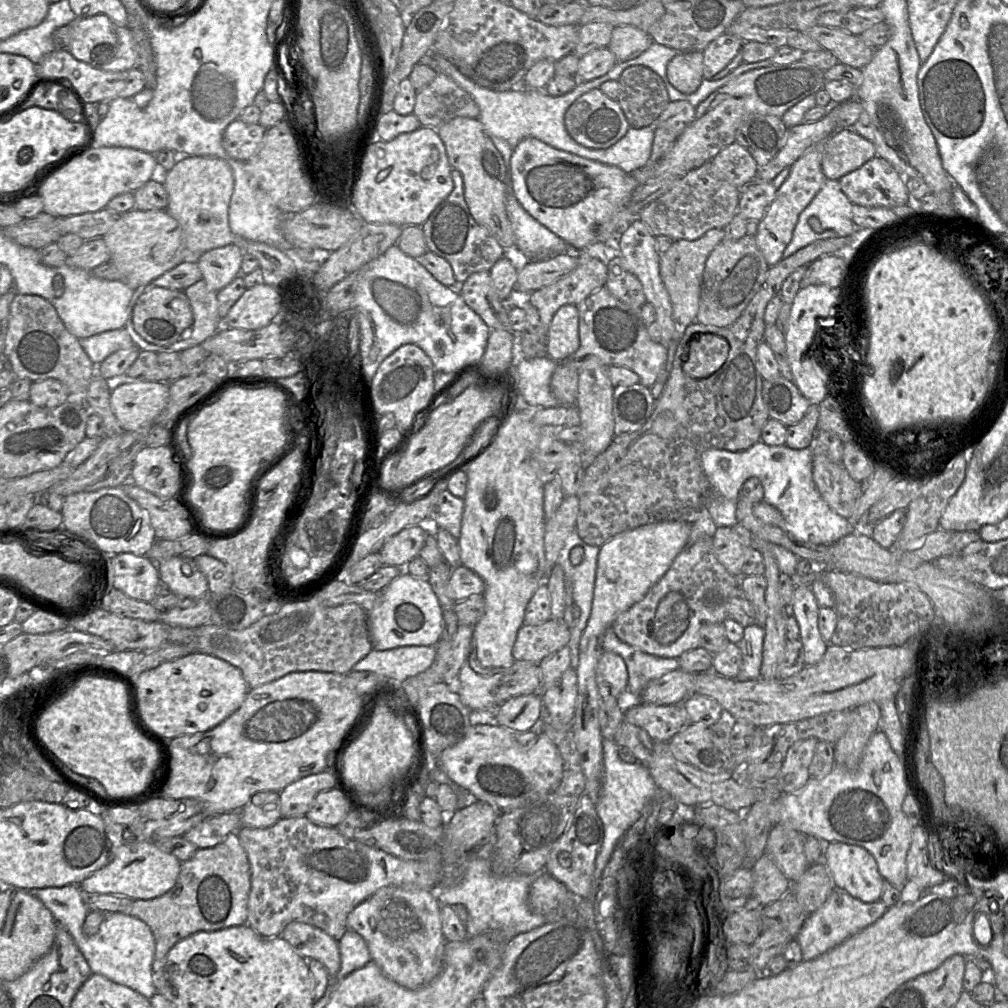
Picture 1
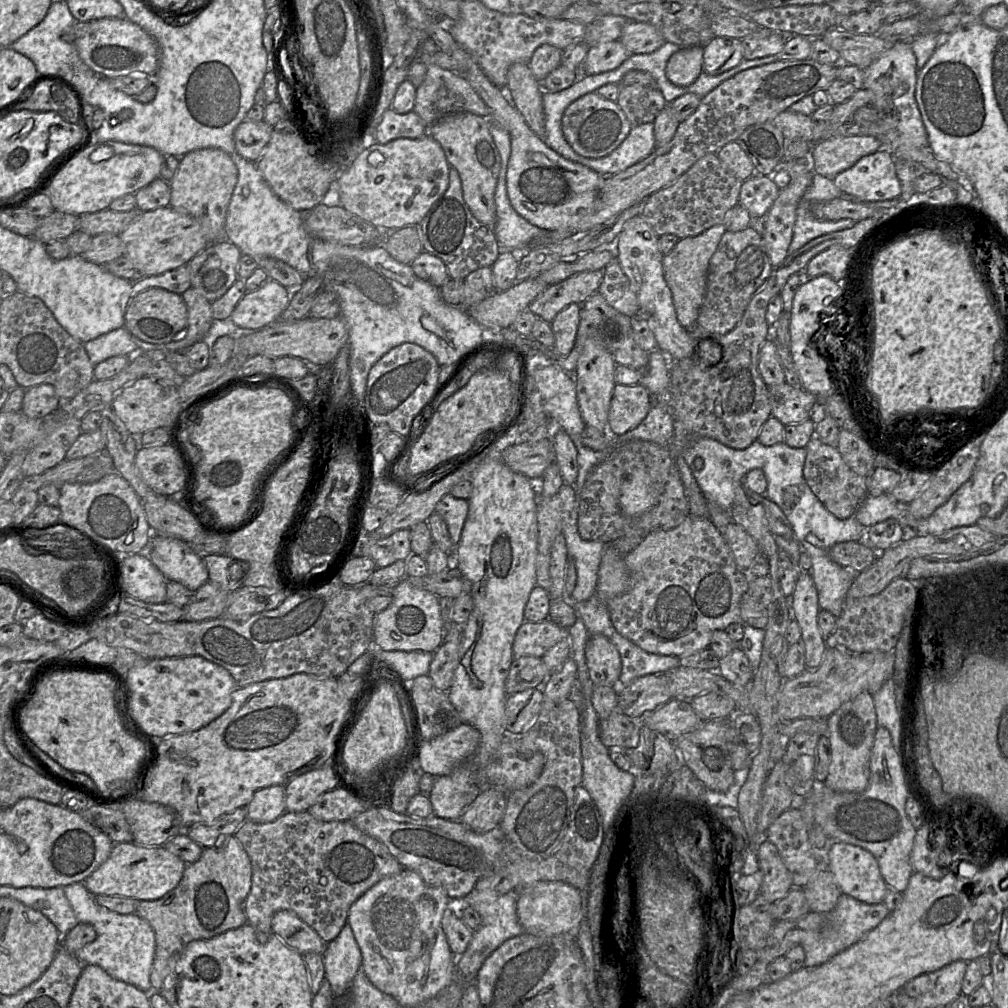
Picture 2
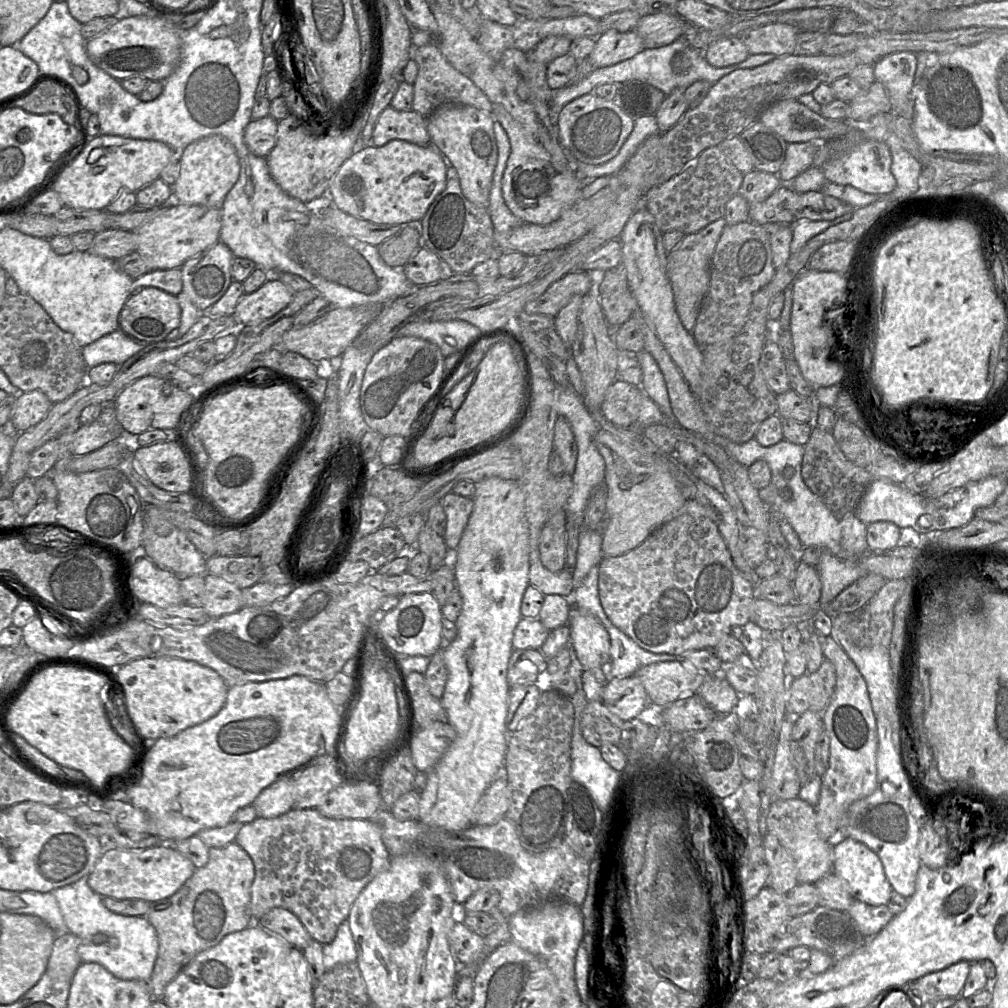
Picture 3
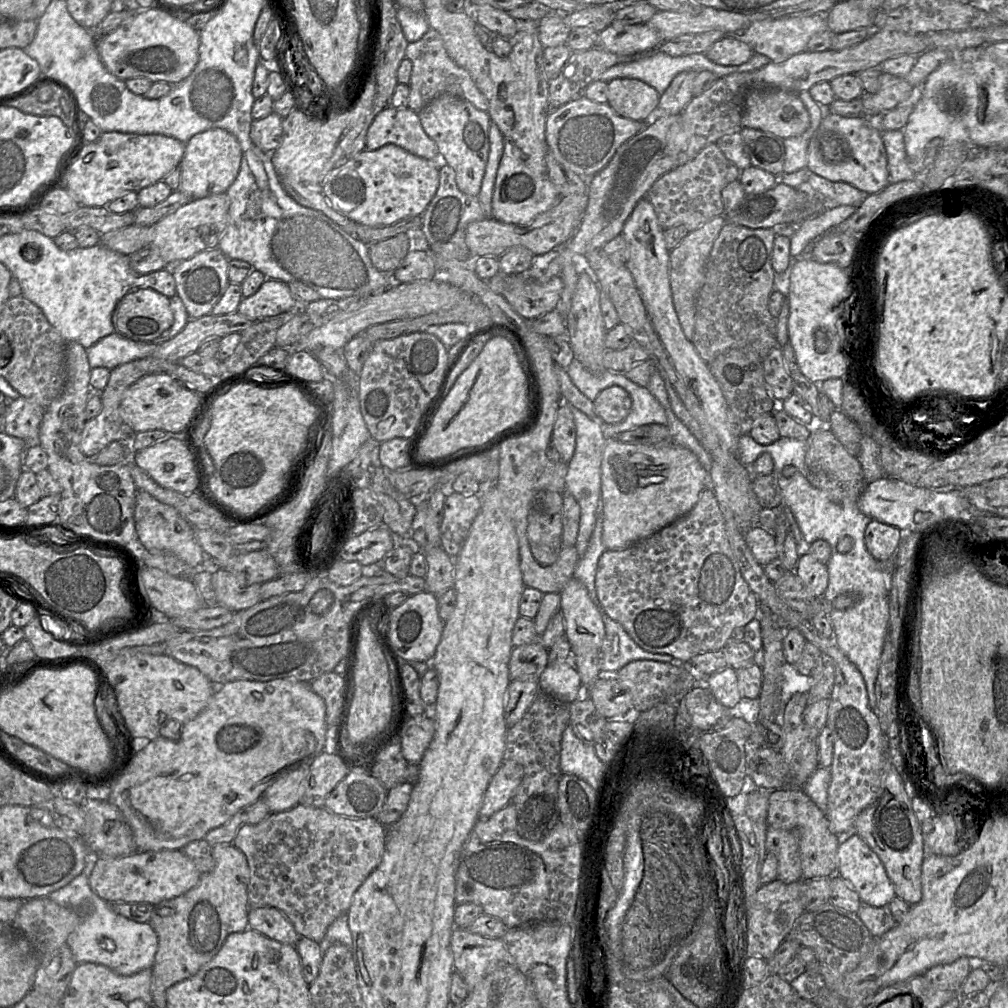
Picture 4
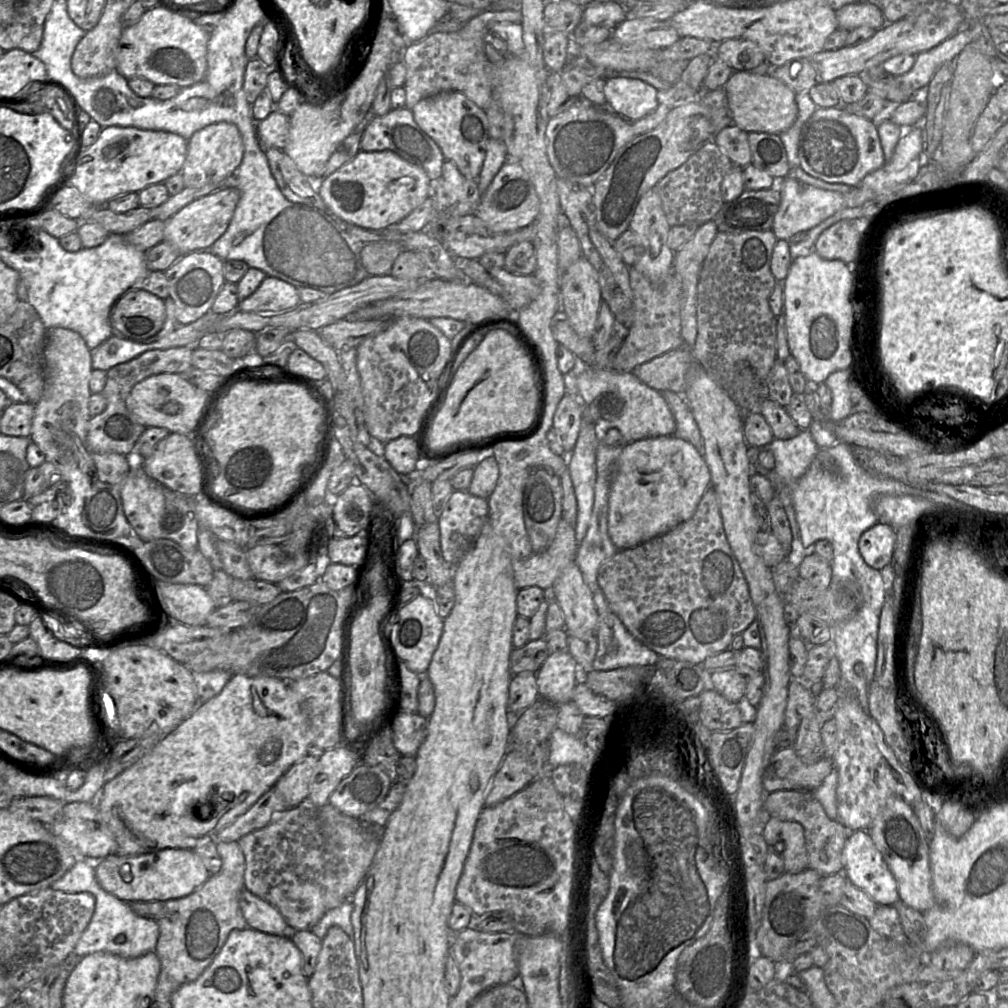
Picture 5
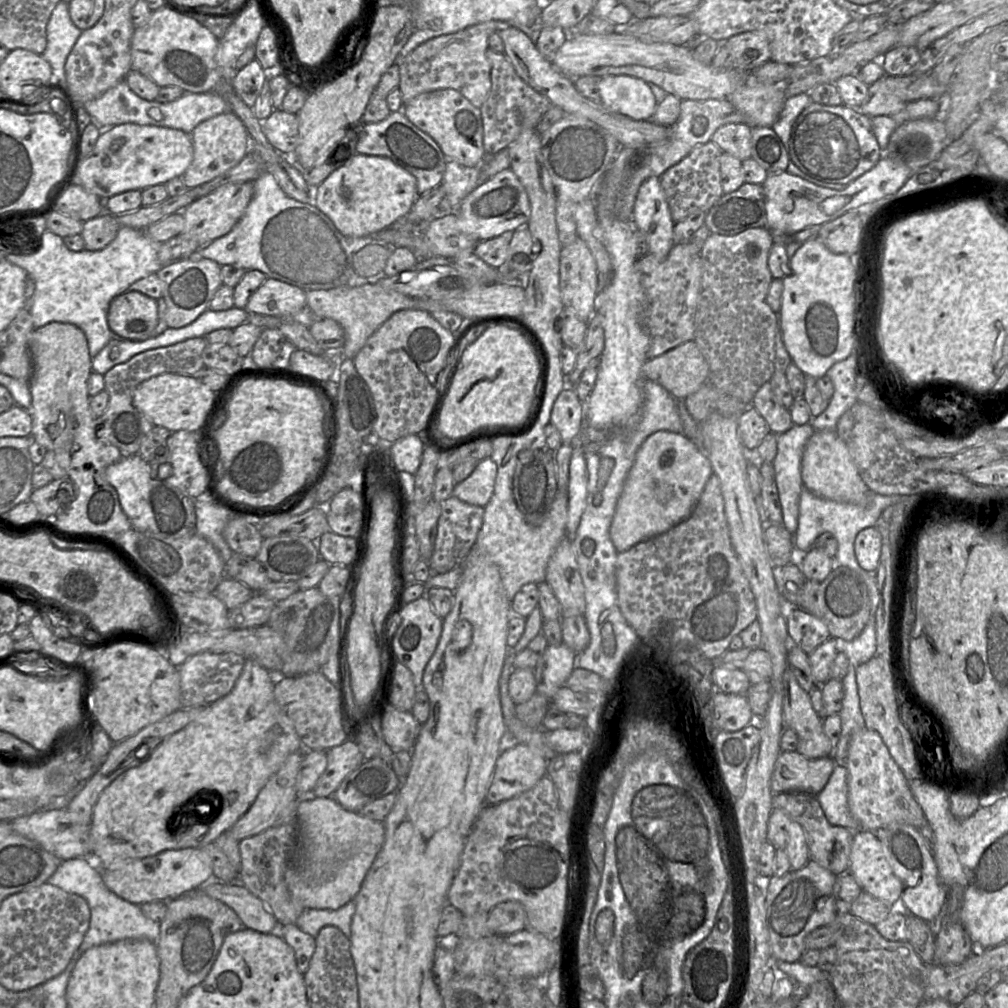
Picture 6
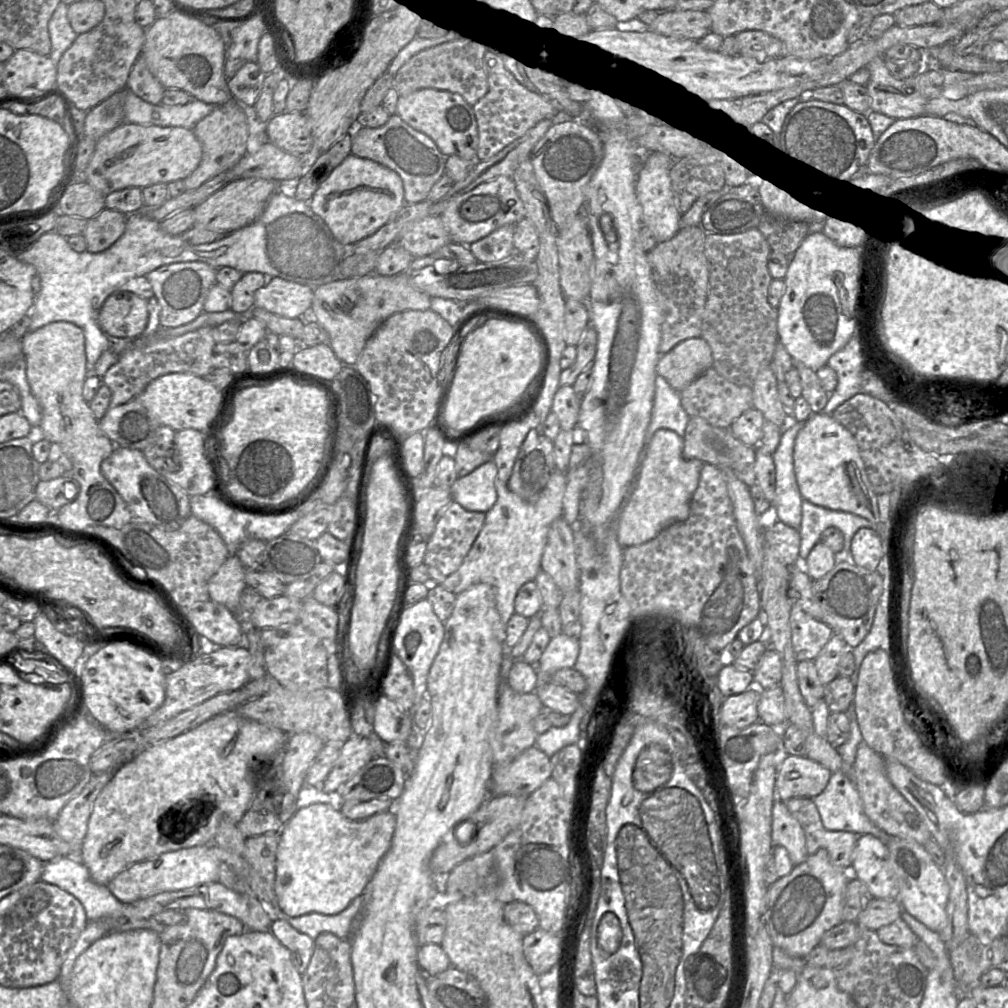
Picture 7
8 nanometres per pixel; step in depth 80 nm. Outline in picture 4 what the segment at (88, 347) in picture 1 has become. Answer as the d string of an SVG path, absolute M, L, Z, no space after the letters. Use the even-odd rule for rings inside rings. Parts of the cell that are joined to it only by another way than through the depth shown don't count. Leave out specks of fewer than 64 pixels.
M119 332L100 339L87 348L89 365L92 368L105 367L110 370L133 360L151 356L157 345L133 340Z

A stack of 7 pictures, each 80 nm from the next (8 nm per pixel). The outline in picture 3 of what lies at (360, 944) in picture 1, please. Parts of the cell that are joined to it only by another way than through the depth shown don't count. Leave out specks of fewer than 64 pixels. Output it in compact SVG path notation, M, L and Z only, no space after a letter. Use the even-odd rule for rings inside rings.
M347 919L338 927L334 940L323 945L322 950L326 970L330 970L339 964L356 962L356 945Z

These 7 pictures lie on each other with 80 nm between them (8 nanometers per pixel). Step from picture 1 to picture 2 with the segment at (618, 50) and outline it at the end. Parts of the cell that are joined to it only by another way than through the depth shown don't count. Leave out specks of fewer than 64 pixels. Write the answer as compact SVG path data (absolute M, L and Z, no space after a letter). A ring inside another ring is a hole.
M629 21L623 27L619 41L631 55L654 52L666 42L653 25L638 21Z

